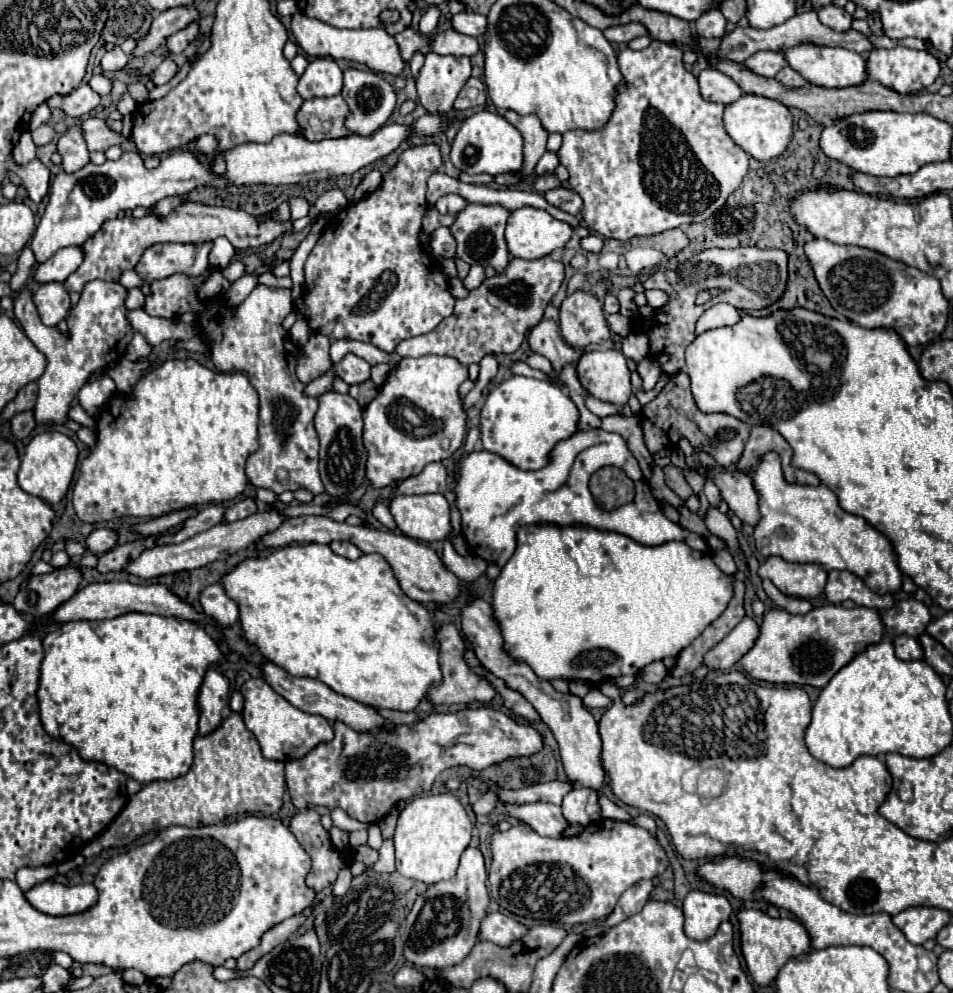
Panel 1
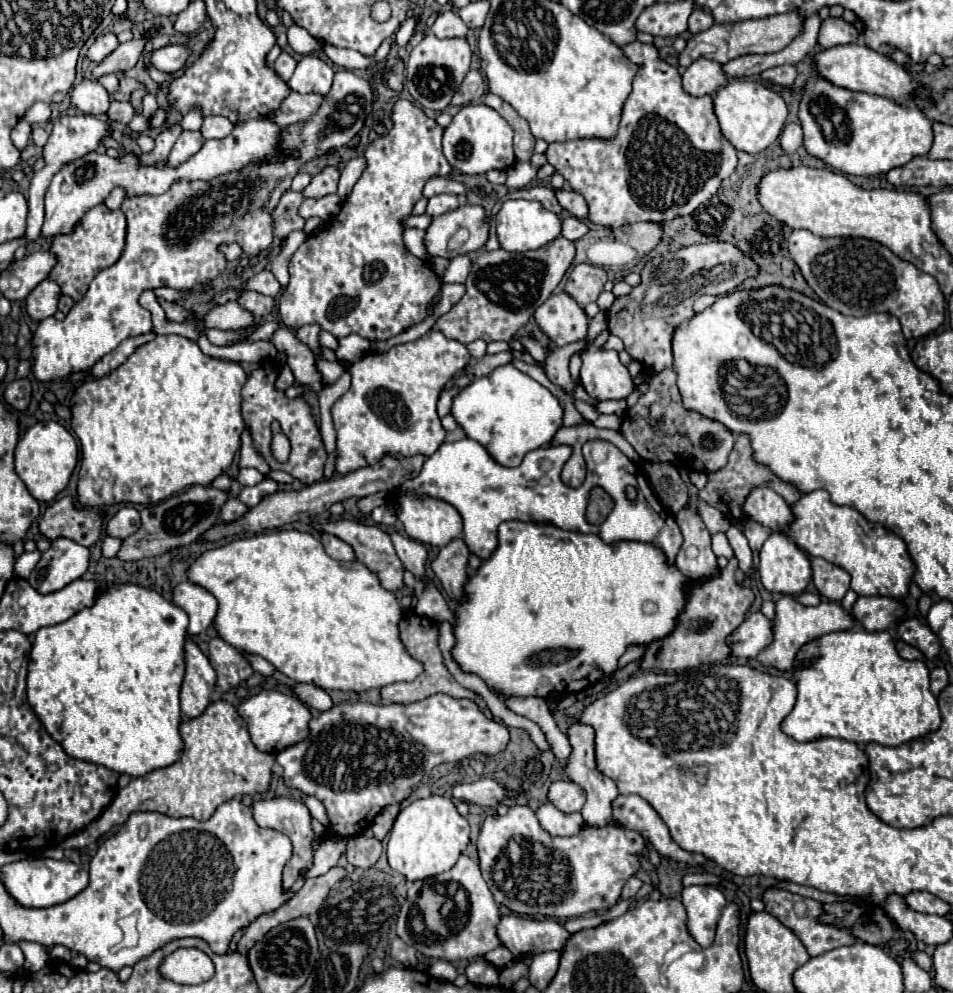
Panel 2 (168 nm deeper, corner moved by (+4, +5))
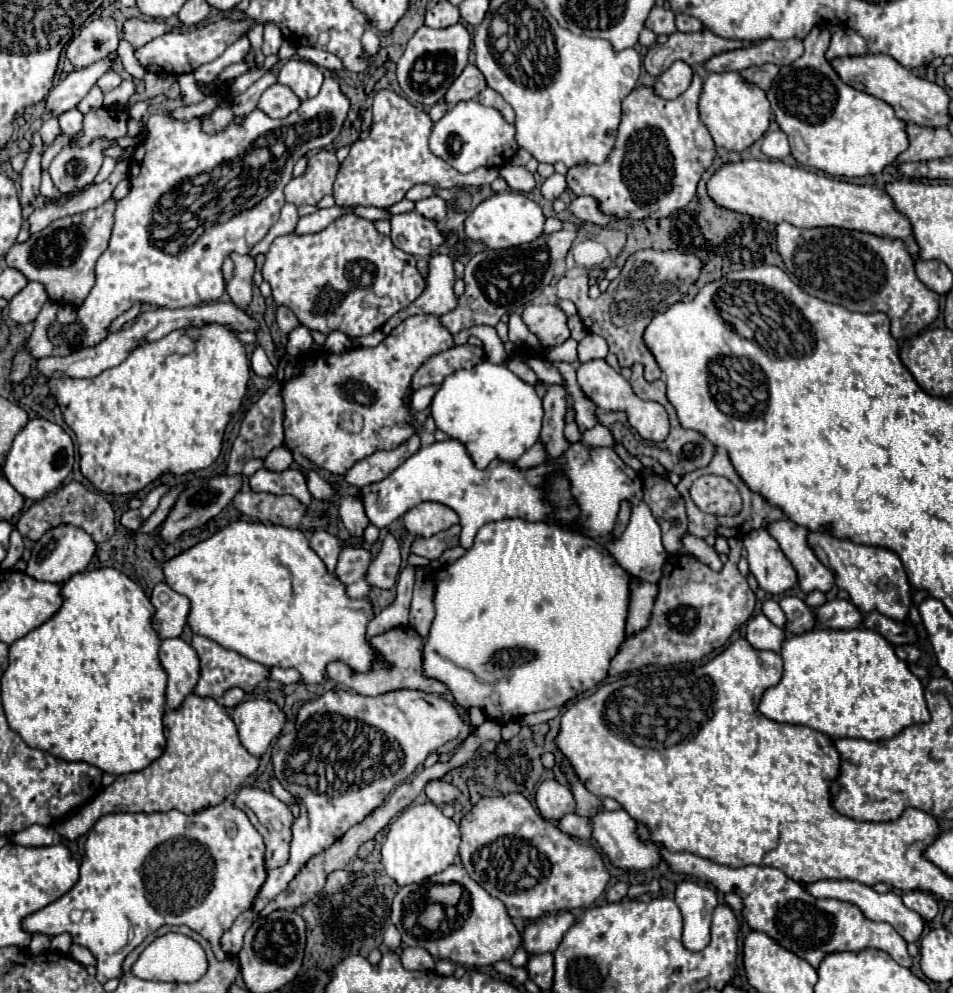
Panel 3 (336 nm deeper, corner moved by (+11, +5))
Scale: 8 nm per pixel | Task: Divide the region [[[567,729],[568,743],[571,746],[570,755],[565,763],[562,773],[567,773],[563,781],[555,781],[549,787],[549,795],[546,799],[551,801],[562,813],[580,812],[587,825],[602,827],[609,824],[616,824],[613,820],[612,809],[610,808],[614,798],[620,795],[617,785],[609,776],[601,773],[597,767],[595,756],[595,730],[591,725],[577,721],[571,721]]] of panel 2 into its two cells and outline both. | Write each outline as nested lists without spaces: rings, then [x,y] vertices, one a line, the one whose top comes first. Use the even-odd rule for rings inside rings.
[[[571,721],[567,729],[568,743],[571,746],[570,755],[568,755],[567,763],[565,763],[562,773],[565,779],[577,783],[585,790],[586,803],[580,809],[580,814],[587,825],[602,827],[609,824],[616,824],[613,820],[612,809],[610,808],[614,798],[620,795],[617,785],[609,776],[601,773],[597,767],[597,759],[595,756],[595,730],[591,725],[577,721]]]
[[[562,778],[563,781],[555,781],[549,787],[549,795],[546,799],[551,801],[562,813],[576,813],[584,807],[586,803],[586,793],[580,785],[573,783],[568,779]]]

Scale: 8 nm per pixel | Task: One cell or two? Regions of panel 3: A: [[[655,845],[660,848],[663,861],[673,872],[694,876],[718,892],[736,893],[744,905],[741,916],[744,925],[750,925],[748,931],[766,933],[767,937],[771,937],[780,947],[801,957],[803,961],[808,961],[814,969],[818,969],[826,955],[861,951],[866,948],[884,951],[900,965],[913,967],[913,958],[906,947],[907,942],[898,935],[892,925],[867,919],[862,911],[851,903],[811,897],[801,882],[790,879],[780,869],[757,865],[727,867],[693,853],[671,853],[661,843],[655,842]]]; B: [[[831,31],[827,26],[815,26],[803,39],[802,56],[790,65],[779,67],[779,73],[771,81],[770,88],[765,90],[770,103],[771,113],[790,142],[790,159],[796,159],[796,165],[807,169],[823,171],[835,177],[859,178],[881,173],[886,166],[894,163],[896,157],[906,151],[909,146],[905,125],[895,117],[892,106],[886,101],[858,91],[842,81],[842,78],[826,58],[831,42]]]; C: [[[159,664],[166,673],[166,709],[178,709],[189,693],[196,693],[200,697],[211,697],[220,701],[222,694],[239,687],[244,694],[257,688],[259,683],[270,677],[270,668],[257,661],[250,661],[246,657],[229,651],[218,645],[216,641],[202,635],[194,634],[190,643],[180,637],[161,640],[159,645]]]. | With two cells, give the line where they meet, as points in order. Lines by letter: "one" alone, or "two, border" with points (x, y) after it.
A: one
B: one
C: two, border (188, 644), (197, 655), (199, 664), (198, 677), (193, 691)

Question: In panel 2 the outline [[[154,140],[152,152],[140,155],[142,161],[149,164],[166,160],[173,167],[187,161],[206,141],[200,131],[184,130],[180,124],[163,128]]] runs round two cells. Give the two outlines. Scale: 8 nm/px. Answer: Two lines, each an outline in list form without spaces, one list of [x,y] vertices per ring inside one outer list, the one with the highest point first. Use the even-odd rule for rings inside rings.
[[[175,124],[173,126],[163,128],[163,130],[161,130],[161,132],[158,134],[157,138],[154,139],[155,147],[152,152],[142,153],[140,155],[142,161],[149,164],[161,160],[166,160],[166,158],[168,158],[169,152],[171,151],[171,148],[173,148],[177,138],[179,138],[179,134],[183,131],[184,129],[181,128],[180,124]]]
[[[184,130],[179,134],[179,138],[171,148],[166,161],[173,167],[179,166],[183,161],[187,161],[189,157],[197,153],[205,141],[200,131]]]

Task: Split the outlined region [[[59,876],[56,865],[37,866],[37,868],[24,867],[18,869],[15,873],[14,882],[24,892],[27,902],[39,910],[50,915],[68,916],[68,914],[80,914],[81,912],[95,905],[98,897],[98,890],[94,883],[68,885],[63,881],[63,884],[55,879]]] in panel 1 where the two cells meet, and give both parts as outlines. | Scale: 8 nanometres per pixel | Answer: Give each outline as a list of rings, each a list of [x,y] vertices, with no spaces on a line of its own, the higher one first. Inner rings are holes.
[[[56,865],[37,866],[37,868],[24,867],[15,873],[14,882],[21,888],[22,892],[27,892],[36,884],[45,880],[55,879],[59,876]]]
[[[45,880],[24,892],[27,902],[39,912],[59,916],[80,914],[96,904],[98,890],[94,883],[72,886],[65,881],[59,884],[58,880]]]

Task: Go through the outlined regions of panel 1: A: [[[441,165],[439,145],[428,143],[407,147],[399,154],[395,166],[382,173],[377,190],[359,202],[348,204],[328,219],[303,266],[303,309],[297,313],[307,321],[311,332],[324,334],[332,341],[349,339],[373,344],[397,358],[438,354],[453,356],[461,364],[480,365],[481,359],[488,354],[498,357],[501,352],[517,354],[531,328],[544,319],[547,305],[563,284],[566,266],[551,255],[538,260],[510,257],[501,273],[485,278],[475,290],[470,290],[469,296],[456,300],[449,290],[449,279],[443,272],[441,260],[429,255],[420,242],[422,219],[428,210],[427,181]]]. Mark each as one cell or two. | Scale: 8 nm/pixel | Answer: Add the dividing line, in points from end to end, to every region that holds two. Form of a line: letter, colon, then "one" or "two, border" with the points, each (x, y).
A: two, border (456, 300), (451, 313), (433, 329), (403, 339), (394, 348), (394, 353)

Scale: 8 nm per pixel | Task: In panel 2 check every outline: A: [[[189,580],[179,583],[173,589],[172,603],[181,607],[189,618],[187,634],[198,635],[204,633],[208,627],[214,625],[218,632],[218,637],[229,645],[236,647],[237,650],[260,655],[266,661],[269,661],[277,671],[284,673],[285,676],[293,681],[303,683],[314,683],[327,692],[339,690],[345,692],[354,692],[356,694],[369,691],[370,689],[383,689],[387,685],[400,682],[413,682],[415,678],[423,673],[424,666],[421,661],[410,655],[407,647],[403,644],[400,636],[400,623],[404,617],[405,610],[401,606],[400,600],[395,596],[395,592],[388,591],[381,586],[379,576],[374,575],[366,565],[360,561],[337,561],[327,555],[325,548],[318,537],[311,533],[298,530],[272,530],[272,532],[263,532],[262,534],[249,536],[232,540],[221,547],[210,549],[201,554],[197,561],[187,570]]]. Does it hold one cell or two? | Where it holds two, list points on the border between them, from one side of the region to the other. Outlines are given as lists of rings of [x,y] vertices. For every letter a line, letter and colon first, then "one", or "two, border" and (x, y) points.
A: two, border (187, 580), (200, 584), (216, 599), (218, 608), (214, 616), (214, 624)

